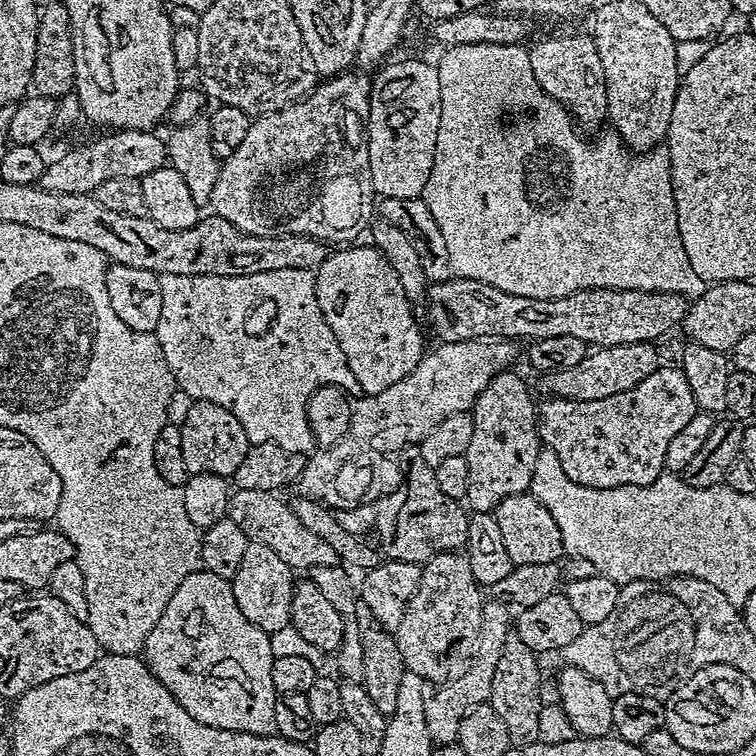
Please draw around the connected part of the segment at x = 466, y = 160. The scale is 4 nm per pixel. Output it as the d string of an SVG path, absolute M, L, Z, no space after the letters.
M523 43L519 44L453 44L447 49L448 52L441 60L438 60L436 69L438 70L438 82L442 86L442 122L438 122L438 142L434 150L434 166L430 166L430 178L426 178L426 186L422 199L426 206L430 206L430 214L434 214L434 222L438 222L438 230L442 230L442 238L446 238L446 254L448 255L448 264L452 267L456 276L465 276L471 280L481 280L490 286L498 286L498 290L506 290L506 294L522 294L522 298L562 298L566 294L574 294L578 290L587 288L641 288L647 292L678 292L681 294L699 294L704 291L706 282L701 277L692 280L692 274L682 274L681 256L684 255L684 248L676 248L676 214L672 207L672 171L666 163L668 150L667 147L657 146L653 148L650 154L636 154L632 157L632 176L624 169L624 156L619 143L607 144L600 140L597 144L591 144L588 140L583 140L579 136L577 125L572 119L572 115L567 112L559 102L550 98L542 86L538 86L538 78L534 78L534 70L530 70L530 58L528 49Z

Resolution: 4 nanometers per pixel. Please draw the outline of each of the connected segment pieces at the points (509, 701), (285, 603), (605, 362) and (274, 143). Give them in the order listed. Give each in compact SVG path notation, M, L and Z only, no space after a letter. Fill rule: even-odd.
M509 638L502 646L498 666L494 666L492 683L492 708L498 710L498 718L506 725L513 746L534 744L540 739L538 734L538 714L542 707L540 700L540 664L537 653L526 646L526 642Z
M249 540L242 562L238 565L238 574L234 574L230 581L234 590L234 602L238 602L238 610L254 622L266 633L277 632L289 627L292 622L290 604L294 594L294 570L270 546L262 546L262 542Z
M651 343L623 344L622 346L606 346L589 351L588 355L578 362L578 366L570 366L570 370L554 370L545 372L539 377L540 388L545 397L566 398L567 400L597 400L610 398L610 394L618 394L626 390L634 390L642 378L650 378L662 360Z
M364 70L341 72L338 76L317 83L316 87L301 100L294 100L284 108L278 109L277 112L266 112L257 115L252 121L250 130L246 130L246 138L242 141L242 146L238 146L238 150L234 150L234 154L230 154L220 165L218 182L214 182L214 194L210 201L211 211L215 215L226 218L226 222L238 226L238 230L242 230L246 234L313 236L316 240L322 240L329 246L344 246L349 242L359 241L356 239L359 238L360 231L363 228L365 231L369 227L374 216L374 193L372 179L370 178L370 154L368 153L368 133L366 131L366 117L370 110L372 81L373 77Z

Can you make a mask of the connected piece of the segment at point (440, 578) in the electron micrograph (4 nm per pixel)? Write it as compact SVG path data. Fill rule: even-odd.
M463 551L443 552L430 558L420 569L418 590L414 590L406 606L406 614L402 614L402 622L398 622L394 630L398 654L402 654L405 669L418 674L426 682L432 683L433 680L433 685L436 686L461 676L464 669L471 664L472 657L476 655L476 639L480 633L483 609L481 585L477 584L474 574L470 574L470 562Z

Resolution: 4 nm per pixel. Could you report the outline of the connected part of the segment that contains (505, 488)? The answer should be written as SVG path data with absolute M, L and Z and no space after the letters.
M516 370L498 373L491 382L478 394L473 402L470 415L474 422L474 434L470 434L470 446L464 451L466 466L470 466L470 490L466 504L472 512L492 512L502 498L510 498L510 494L522 494L529 491L534 478L534 462L538 462L538 454L542 447L538 427L538 404L532 401L532 392L528 384L516 373Z

